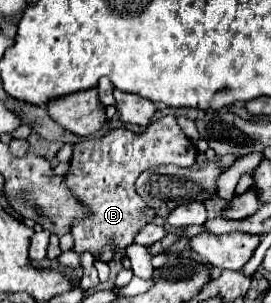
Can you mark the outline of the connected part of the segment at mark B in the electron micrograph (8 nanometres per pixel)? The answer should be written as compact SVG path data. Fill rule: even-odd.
M175 116L159 118L157 122L149 124L141 134L135 134L127 128L119 128L119 130L109 132L103 138L87 138L87 140L75 144L71 168L65 176L65 180L67 180L69 190L91 210L91 216L83 218L83 220L75 220L75 224L71 228L71 236L75 238L73 250L77 250L77 252L99 252L103 248L103 244L107 244L107 242L113 242L117 246L117 250L125 250L129 244L133 244L135 232L139 232L139 228L143 228L145 224L153 222L153 218L157 216L157 212L143 198L139 198L139 194L135 192L137 176L143 170L147 170L151 166L159 166L159 164L191 166L195 162L195 156L197 156L195 144L183 134Z

